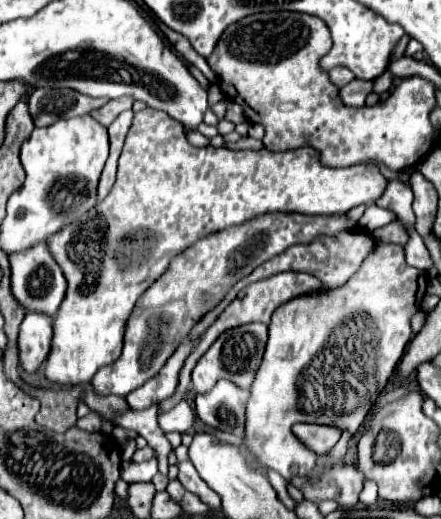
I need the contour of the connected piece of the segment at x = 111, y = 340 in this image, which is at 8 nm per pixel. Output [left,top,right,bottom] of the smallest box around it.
[46,109,386,385]

